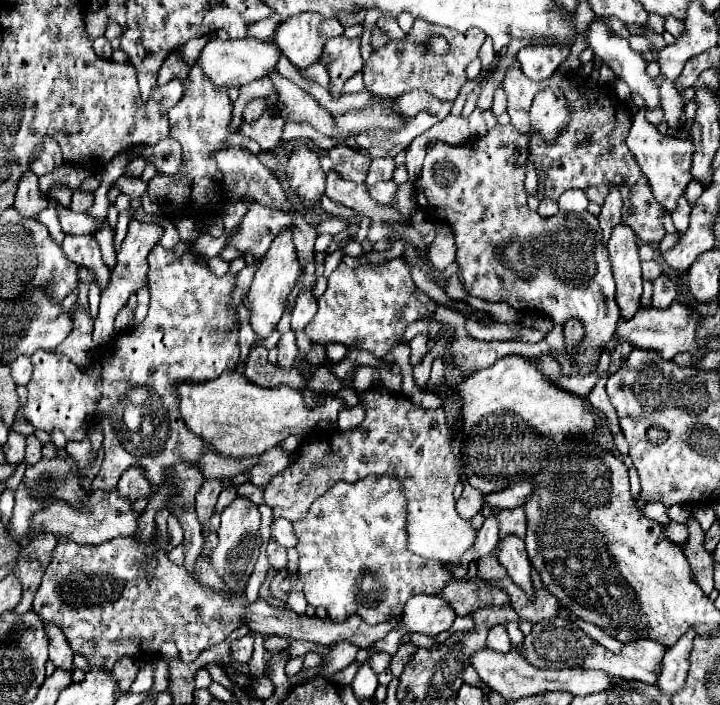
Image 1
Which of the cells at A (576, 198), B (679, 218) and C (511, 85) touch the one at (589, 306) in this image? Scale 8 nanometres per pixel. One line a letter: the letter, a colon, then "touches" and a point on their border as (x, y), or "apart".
A: touches (573, 212)
B: apart
C: touches (517, 131)

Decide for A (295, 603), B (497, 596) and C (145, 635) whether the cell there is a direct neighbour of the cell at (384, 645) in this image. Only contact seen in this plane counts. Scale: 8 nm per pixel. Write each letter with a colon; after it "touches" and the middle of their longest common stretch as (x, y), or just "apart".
A: apart
B: touches (447, 604)
C: touches (388, 632)

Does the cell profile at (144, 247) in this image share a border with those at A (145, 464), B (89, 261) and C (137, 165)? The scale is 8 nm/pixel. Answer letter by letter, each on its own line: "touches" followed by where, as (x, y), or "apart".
A: touches (148, 264)
B: touches (109, 281)
C: apart

